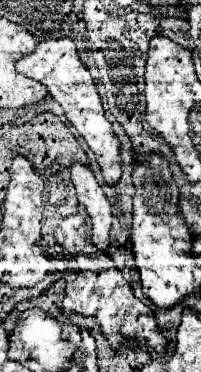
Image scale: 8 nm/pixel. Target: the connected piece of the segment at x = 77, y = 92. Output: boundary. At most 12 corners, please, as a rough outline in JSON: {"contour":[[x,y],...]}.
{"contour":[[70,38],[16,62],[44,84],[94,152],[106,184],[122,176],[120,140]]}

